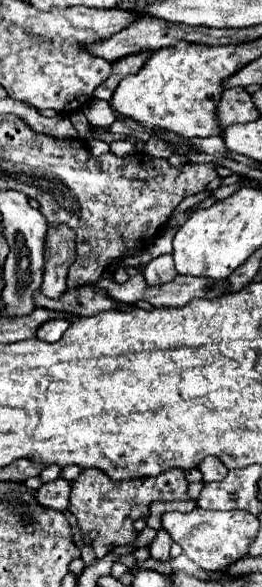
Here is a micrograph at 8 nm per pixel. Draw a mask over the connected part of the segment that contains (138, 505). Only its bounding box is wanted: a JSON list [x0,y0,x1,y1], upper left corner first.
[69,469,187,557]

